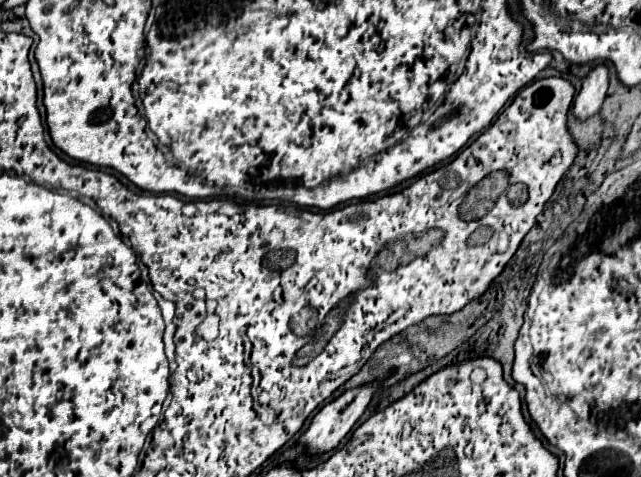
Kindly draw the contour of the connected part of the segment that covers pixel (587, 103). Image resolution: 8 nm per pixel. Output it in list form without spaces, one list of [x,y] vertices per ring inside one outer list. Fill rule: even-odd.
[[[599,64],[589,72],[587,78],[583,79],[580,92],[574,98],[571,111],[578,120],[587,120],[591,114],[600,112],[607,88],[609,88],[609,68],[605,64]]]

